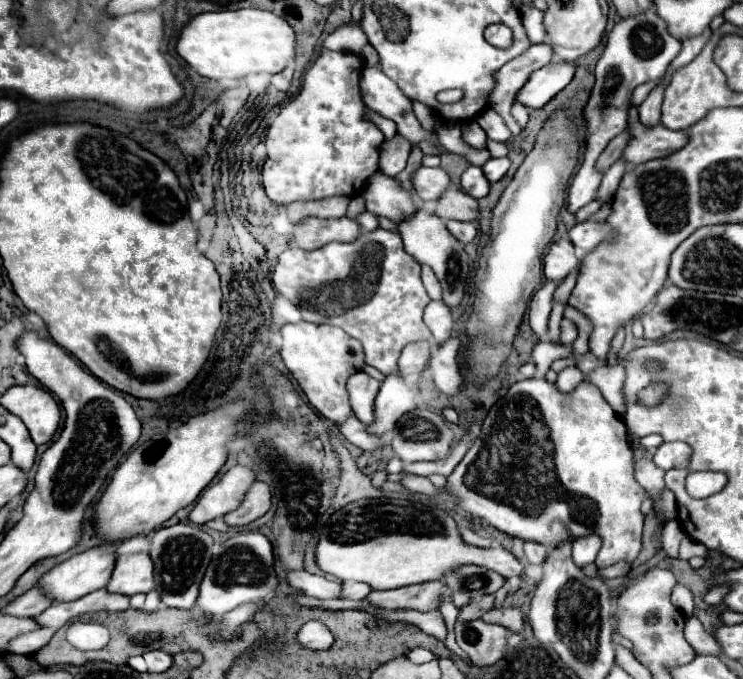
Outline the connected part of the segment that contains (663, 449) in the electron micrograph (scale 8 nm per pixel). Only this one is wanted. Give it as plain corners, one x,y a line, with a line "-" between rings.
663,443
653,453
653,463
661,469
675,469
675,467
687,467
687,461
691,457
691,447
687,443

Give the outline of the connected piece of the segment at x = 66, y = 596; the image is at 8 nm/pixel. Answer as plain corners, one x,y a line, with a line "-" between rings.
103,543
103,545
87,549
87,551
79,553
79,555
73,555
71,559
63,561
63,563
55,565
49,573
45,573
41,577
41,581
37,585
43,587
45,593
49,597
53,597
57,603
75,601
75,599
79,599
79,597
83,597
83,595
87,595
87,593
91,593
95,589
103,589
107,585
107,581
111,579
113,569
115,569
115,559
117,559
117,555
115,555
113,547

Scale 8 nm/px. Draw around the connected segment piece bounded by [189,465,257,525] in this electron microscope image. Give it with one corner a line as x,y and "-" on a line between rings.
243,465
231,467
217,483
211,483
201,493
201,501
197,501
197,505
189,513
189,519
197,525
213,519
223,519
229,511
235,511
241,505
247,489
255,481
257,475
253,473
253,469

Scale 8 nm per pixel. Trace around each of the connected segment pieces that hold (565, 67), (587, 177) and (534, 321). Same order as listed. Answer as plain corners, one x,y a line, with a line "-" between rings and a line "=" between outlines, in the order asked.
551,61
543,69
537,69
531,73
529,81
519,89
515,101
525,105
527,109
539,109
543,107
551,97
555,97
563,87
569,85
573,79
575,65
573,63
561,63
=
651,1
649,9
633,15
619,19
615,27
607,35
607,45
605,51
595,67
595,87
591,91
589,103
585,107
585,117
587,117
587,147
583,155
583,165
577,171
573,185
569,187
567,193
567,209
571,213
579,211
583,205
591,203
595,199
595,189
599,187
601,173
595,169
595,161
599,153
607,147
607,143
625,131
627,127
627,111
629,111
629,99
631,93
637,85
657,81
665,75
667,65
673,61
673,57
679,53
681,43
669,33
667,23
657,15
655,3
=
545,281
543,287
533,295
533,299
529,303
529,325
539,339
545,339
545,335
547,335
547,321
549,321
549,313
551,313
551,299
553,299
555,287
557,287
557,283

